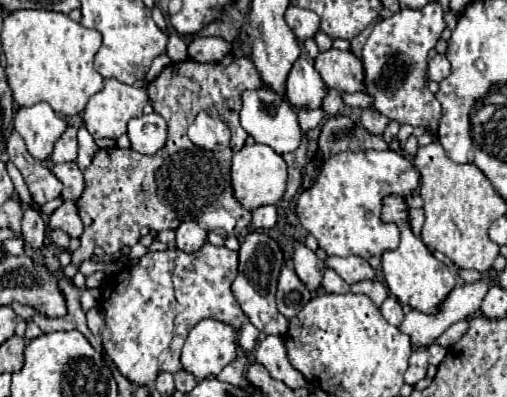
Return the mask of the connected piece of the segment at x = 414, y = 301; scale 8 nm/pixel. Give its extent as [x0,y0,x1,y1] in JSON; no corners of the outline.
[382,196,458,314]

